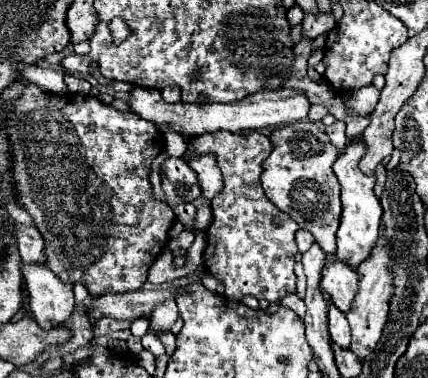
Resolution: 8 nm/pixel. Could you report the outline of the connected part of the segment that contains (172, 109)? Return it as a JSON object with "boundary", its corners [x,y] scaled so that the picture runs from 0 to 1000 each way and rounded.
{"boundary":[[[313,230],[304,241],[304,288],[322,299],[332,315],[346,315],[383,347],[388,331],[397,331],[402,347],[425,357],[430,368],[449,368],[477,352],[505,352],[505,347],[537,347],[537,352],[561,352],[565,341],[607,341],[607,336],[640,336],[640,331],[673,331],[692,325],[720,310],[724,267],[706,241],[692,235],[645,235],[645,241],[603,241],[589,246],[561,267],[542,272],[388,272],[374,257],[374,241],[364,235],[336,235],[336,230]]]}

